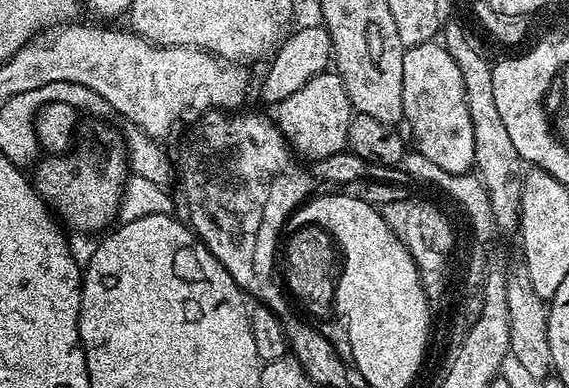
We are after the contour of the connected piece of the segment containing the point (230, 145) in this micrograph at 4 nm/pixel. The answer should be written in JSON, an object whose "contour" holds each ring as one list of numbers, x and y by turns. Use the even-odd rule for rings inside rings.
{"contour":[[207,111,202,114,203,117,196,125,191,125,187,129,187,134,183,137,183,142,179,145,179,157,177,153,177,186,183,192,183,205,187,208,186,220,189,222,190,228,196,237,202,241,203,246,210,251,213,259,217,259,217,263,221,263,221,267,225,267,225,271,229,271,229,275,233,279,233,283,237,283,237,287,243,290,244,294,250,295,252,298,259,298,259,288,257,288,257,274,253,267,253,254,257,243,257,227,261,227,261,214,265,207,265,199,269,195,269,187,273,183,273,179,278,174,278,169,284,169,285,156,283,145,286,141,283,138,283,132,280,131,278,124,274,120,271,121,263,113,243,113,244,111]]}

